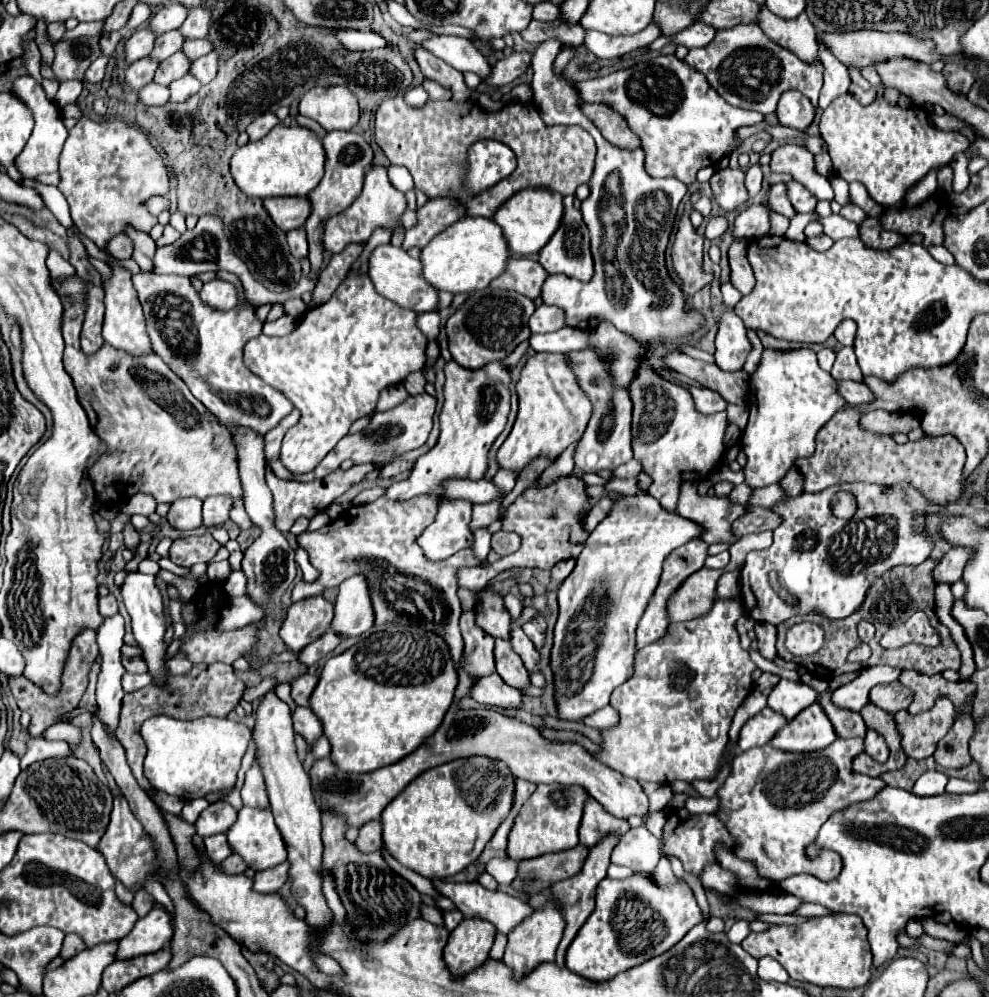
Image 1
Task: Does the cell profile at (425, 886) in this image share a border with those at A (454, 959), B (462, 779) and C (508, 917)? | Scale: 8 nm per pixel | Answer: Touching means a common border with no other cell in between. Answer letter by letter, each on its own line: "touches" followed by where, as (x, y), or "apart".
A: apart
B: touches (405, 865)
C: touches (434, 888)

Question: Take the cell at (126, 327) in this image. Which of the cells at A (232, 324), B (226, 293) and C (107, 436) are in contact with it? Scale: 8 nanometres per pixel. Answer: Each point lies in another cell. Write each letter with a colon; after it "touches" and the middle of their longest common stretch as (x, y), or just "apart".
A: touches (143, 312)
B: apart
C: touches (126, 351)

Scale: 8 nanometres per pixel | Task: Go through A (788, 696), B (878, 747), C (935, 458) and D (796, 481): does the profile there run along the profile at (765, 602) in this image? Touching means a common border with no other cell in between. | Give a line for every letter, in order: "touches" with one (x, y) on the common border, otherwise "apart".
A: apart
B: apart
C: touches (880, 484)
D: touches (793, 495)

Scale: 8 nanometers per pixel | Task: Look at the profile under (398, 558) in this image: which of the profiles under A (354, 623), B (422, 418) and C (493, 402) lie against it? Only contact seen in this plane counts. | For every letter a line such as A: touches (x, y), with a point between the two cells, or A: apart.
A: touches (368, 587)
B: apart
C: touches (412, 497)

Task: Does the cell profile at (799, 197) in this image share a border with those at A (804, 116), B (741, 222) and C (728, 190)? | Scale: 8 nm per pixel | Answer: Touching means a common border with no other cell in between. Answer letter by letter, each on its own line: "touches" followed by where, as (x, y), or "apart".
A: apart
B: apart
C: apart

